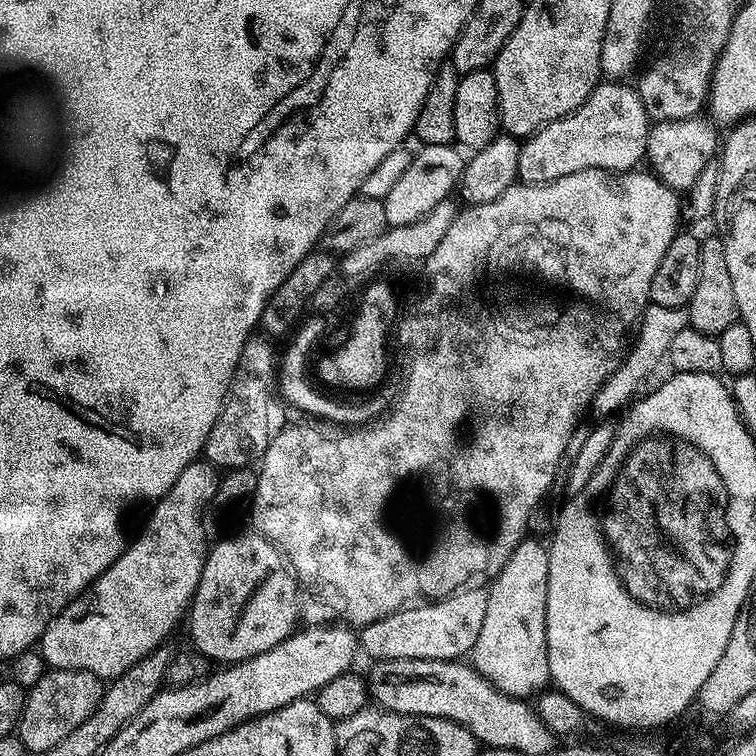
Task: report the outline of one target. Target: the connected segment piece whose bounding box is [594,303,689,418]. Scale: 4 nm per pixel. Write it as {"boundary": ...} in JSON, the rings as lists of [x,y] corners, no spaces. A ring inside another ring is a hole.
{"boundary":[[[649,303],[638,321],[638,331],[635,333],[626,355],[614,370],[614,374],[610,374],[604,385],[598,390],[594,408],[597,408],[604,415],[601,417],[608,418],[611,412],[623,413],[637,399],[638,393],[641,391],[639,388],[643,386],[644,379],[660,363],[665,363],[671,342],[677,337],[680,330],[687,327],[689,327],[687,308],[671,308],[670,306]],[[639,328],[640,333],[638,333]]]}

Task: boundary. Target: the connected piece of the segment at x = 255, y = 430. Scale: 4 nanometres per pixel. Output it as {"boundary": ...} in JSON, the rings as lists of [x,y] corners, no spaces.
{"boundary":[[[250,338],[244,344],[228,387],[228,399],[204,443],[203,459],[217,470],[244,470],[251,460],[259,461],[286,423],[285,405],[278,391],[278,356],[264,340]]]}

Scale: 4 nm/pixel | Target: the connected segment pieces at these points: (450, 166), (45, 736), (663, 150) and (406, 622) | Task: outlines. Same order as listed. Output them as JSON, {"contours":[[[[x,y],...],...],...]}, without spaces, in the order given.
{"contours":[[[[426,144],[422,150],[418,150],[418,154],[412,156],[410,166],[406,166],[406,171],[398,177],[398,183],[384,199],[389,228],[410,226],[410,222],[426,218],[426,214],[430,214],[438,202],[449,199],[457,191],[465,163],[465,153],[452,144]]],[[[58,668],[45,671],[34,687],[27,689],[24,698],[24,713],[20,715],[18,735],[24,747],[32,754],[43,754],[62,742],[90,718],[104,695],[105,685],[100,677],[82,670]]],[[[704,116],[690,119],[661,120],[653,123],[648,132],[647,159],[652,160],[651,167],[664,184],[677,192],[686,192],[696,182],[700,172],[713,161],[720,146],[717,125]]],[[[465,586],[451,596],[433,599],[431,602],[420,602],[415,606],[405,606],[400,611],[382,618],[378,622],[363,625],[358,632],[358,644],[373,661],[381,660],[454,660],[461,658],[475,649],[482,634],[482,622],[486,622],[487,591],[482,587]]]]}

